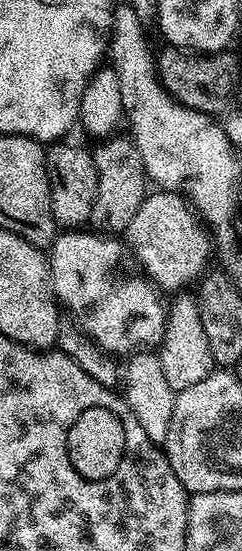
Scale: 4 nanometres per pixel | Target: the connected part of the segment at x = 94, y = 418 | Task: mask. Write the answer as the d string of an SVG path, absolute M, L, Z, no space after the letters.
M108 404L80 408L76 420L72 420L68 432L64 432L64 456L68 456L68 468L72 468L84 484L104 484L104 480L112 480L112 476L128 464L128 428L124 428L120 412L108 408Z

